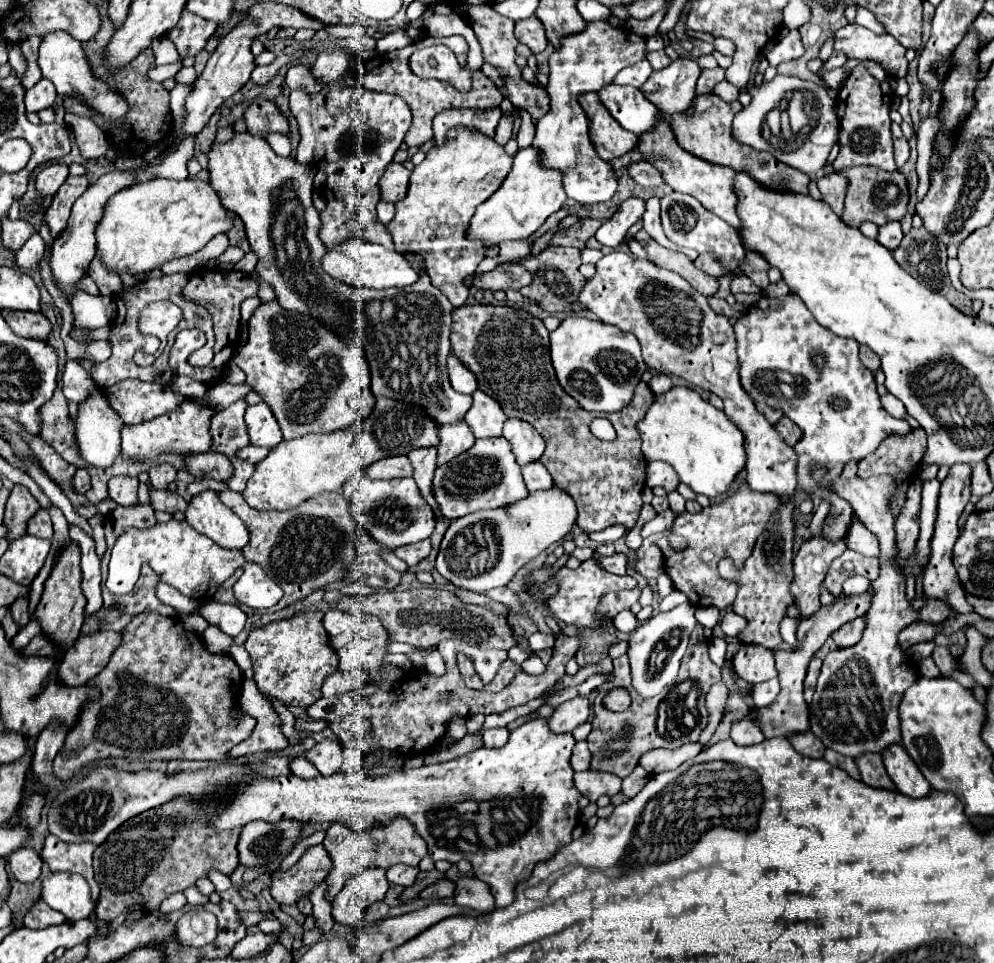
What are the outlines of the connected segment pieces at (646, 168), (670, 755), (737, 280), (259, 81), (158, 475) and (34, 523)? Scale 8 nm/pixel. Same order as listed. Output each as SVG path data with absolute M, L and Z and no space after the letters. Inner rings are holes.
M648 161L630 163L626 169L628 169L630 177L632 177L638 185L642 185L642 187L658 187L658 185L664 183L664 181L660 179L658 171L656 171Z
M686 743L680 749L652 749L648 753L644 753L638 761L640 767L644 767L648 773L660 773L666 769L676 769L680 763L684 763L686 759L690 759L692 755L696 755L702 749L700 743Z
M734 277L730 283L730 291L732 293L760 293L760 289L756 285L752 285L752 281L748 281L748 277Z
M280 55L280 57L276 57L276 61L274 63L270 63L270 65L266 65L266 67L256 67L254 71L252 71L252 81L256 83L256 85L266 85L266 83L270 83L274 77L276 77L276 73L278 73L278 69L282 67L282 65L290 65L290 57L288 55Z
M162 463L162 465L156 465L148 471L150 475L150 485L158 491L168 491L168 485L176 479L176 469L168 463Z
M40 509L28 521L28 535L36 535L36 537L42 537L42 539L52 539L52 521L50 521L46 509Z

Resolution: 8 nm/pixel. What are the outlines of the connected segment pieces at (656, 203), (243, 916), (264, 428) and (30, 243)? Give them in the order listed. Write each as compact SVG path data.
M650 197L650 199L646 201L646 213L644 213L644 217L642 217L642 223L644 223L646 233L648 233L654 241L658 241L660 245L664 245L664 247L668 247L668 249L678 249L672 241L666 239L666 235L664 235L664 231L662 231L662 225L660 225L660 199L658 199L658 197Z
M240 912L240 920L246 927L256 925L260 920L268 918L275 919L273 913L261 913L261 912Z
M262 401L258 405L252 405L246 409L246 425L250 433L252 445L262 445L262 447L274 447L282 441L282 431L272 415L272 409Z
M36 233L16 253L16 263L24 269L34 269L38 265L38 261L42 259L42 255L44 255L44 239Z

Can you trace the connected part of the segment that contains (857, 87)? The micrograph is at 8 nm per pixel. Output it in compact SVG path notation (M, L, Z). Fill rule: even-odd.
M856 67L848 81L846 91L838 99L838 119L840 119L840 155L834 161L834 171L852 165L872 165L884 171L896 171L892 155L892 137L890 137L890 83L874 79L864 67Z

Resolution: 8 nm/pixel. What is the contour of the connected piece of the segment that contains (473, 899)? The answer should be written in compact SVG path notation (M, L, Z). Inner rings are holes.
M478 877L458 879L454 899L460 907L468 907L468 909L474 909L474 911L480 911L480 913L488 913L496 907L492 889L488 887L488 883L480 881Z

